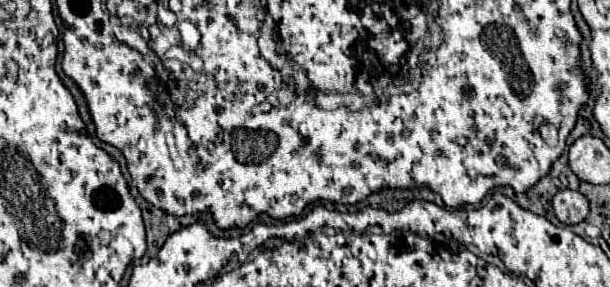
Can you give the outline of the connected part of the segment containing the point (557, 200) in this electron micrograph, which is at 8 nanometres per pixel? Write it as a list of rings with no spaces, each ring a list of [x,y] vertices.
[[[572,189],[558,191],[552,199],[552,207],[554,215],[566,225],[582,223],[588,217],[588,199],[580,191]]]

